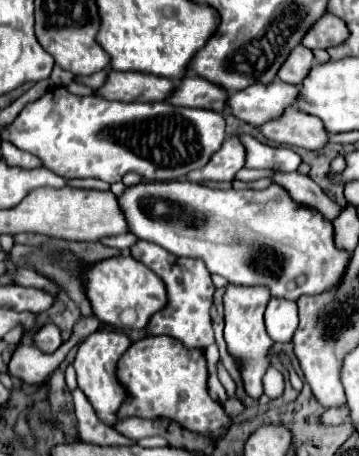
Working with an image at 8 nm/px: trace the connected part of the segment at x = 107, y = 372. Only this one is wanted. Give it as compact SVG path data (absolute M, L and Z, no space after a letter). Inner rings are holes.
M102 330L102 332L94 332L90 334L78 348L76 358L74 358L74 368L76 368L76 376L78 376L78 388L88 396L88 400L92 402L96 414L108 424L112 426L118 418L116 412L122 406L126 392L124 386L120 382L116 382L116 362L120 358L120 354L126 352L126 348L132 344L132 340L122 334L122 332L112 332L112 330Z

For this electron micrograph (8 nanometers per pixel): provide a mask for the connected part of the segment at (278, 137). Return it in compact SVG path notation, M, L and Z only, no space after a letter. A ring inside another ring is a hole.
M294 106L284 110L284 114L278 118L268 120L256 128L264 138L284 146L320 150L328 142L328 132L324 130L322 122L316 116L296 110Z

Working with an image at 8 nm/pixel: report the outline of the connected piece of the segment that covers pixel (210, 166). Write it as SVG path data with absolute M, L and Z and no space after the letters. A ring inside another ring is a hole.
M232 136L232 138L226 138L222 148L212 156L212 160L200 168L200 170L194 170L192 174L188 174L188 180L192 182L200 182L200 180L228 180L232 182L234 180L234 174L244 168L244 144Z

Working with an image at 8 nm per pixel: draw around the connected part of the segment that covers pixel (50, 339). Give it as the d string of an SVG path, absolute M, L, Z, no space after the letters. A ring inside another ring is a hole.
M44 324L42 328L38 328L34 334L32 334L32 342L38 350L42 352L54 352L60 344L62 344L62 338L60 338L60 330L56 324Z

